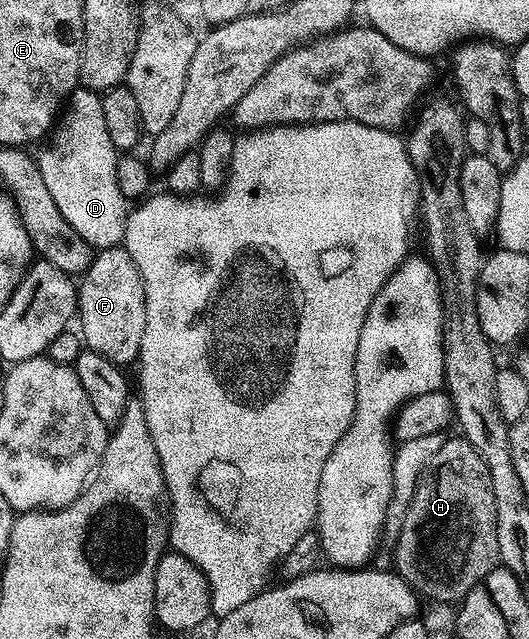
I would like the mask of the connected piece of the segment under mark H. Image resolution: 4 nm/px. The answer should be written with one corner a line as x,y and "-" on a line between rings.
463,435
449,436
438,447
438,455
430,459
424,468
416,494
406,511
406,523
402,523
402,535
394,554
394,569
401,579
416,590
417,594
434,597
438,601
459,602
492,569
501,564
494,507
494,483
490,483
490,467

